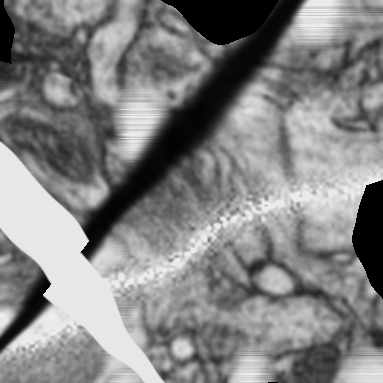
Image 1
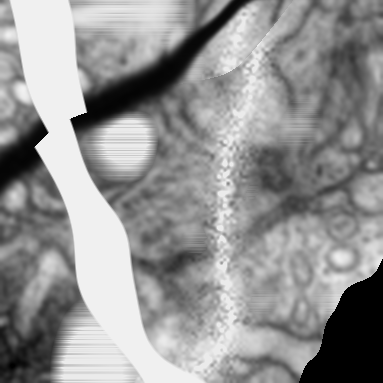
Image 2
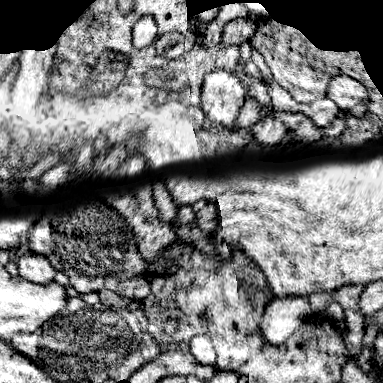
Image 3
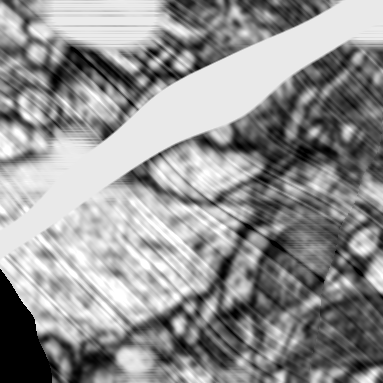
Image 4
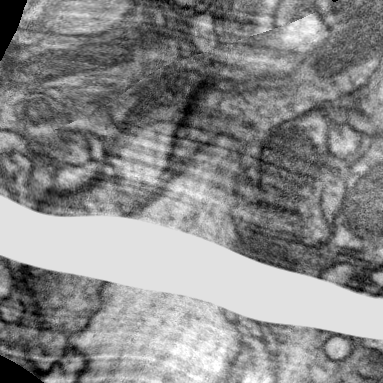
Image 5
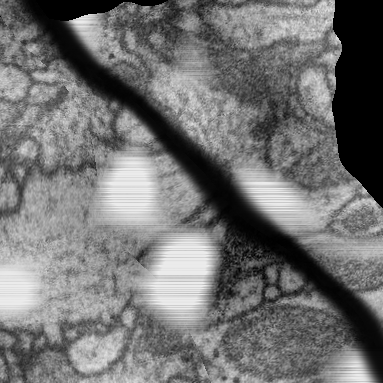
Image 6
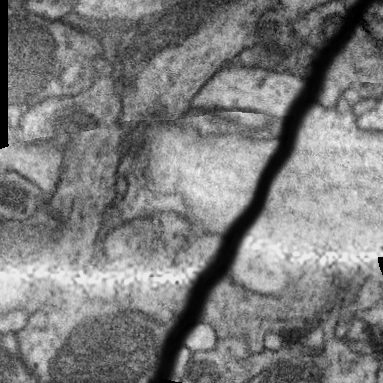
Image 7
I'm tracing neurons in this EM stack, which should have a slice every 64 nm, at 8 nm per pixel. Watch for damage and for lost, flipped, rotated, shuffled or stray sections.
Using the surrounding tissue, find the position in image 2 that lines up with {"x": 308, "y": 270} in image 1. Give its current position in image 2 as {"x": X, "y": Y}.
{"x": 191, "y": 18}

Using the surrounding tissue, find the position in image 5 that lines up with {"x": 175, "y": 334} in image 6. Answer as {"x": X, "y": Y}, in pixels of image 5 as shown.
{"x": 283, "y": 254}

